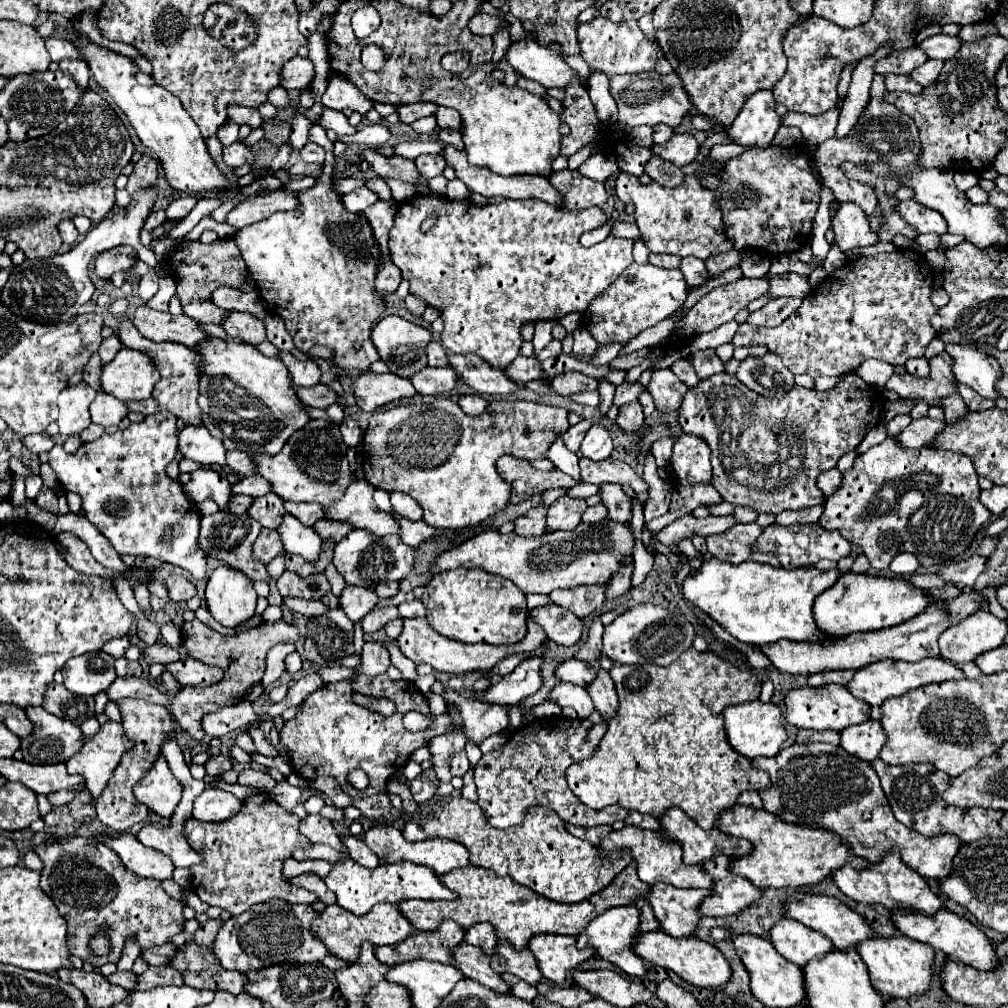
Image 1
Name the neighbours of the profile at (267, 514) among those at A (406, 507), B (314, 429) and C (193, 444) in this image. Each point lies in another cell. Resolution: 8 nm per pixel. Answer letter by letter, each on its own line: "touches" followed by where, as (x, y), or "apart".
A: apart
B: touches (277, 495)
C: apart

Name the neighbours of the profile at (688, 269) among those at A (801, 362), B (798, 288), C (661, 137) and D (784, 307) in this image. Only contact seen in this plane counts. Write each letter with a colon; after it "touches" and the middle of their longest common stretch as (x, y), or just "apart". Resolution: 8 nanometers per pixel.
A: apart
B: apart
C: apart
D: apart

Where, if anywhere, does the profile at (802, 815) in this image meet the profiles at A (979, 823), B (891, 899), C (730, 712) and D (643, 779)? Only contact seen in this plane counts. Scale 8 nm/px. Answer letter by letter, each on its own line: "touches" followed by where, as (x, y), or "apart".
A: touches (901, 821)
B: touches (901, 860)
C: touches (767, 756)
D: touches (766, 771)

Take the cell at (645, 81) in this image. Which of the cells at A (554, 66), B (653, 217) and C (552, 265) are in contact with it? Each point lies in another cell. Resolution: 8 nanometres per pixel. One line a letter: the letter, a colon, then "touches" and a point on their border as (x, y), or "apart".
A: apart
B: apart
C: apart

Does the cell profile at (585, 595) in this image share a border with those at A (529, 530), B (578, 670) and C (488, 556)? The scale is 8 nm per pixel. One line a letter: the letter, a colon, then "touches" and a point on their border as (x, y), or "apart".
A: apart
B: apart
C: touches (578, 586)

